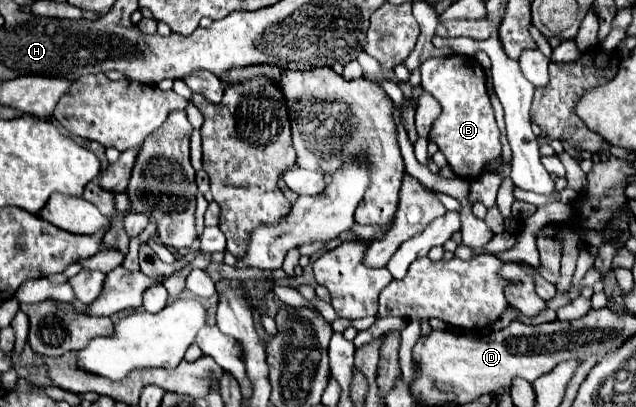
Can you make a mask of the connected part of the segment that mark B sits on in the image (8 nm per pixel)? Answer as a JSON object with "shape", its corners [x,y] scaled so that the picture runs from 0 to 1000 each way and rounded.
{"shape":[[[708,133],[698,143],[673,143],[660,162],[664,216],[673,221],[692,256],[695,280],[682,300],[676,339],[704,388],[708,413],[720,437],[736,447],[755,437],[761,408],[789,378],[786,319],[777,295],[770,236],[764,226],[764,182],[745,138]]]}

